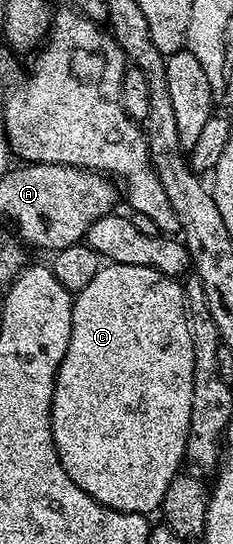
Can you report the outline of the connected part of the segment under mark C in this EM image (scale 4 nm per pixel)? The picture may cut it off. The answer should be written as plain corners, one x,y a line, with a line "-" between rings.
108,263
101,266
98,277
86,285
86,289
75,292
72,305
72,332
70,345
66,349
66,357
62,357
62,365
56,374
54,397
52,398
52,436
58,457
62,461
62,469
94,501
112,511
138,513
145,517
151,511
161,510
166,489
170,489
170,481
181,470
188,449
188,430
190,429
190,413
192,412
192,394
194,393
194,345
190,341
188,328
188,309
186,291
179,287
177,280
171,275
163,275
142,265
122,265

